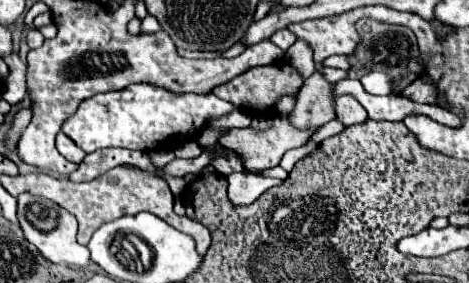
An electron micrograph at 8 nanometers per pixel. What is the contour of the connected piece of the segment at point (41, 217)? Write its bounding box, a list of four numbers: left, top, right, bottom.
[17,193,91,267]

